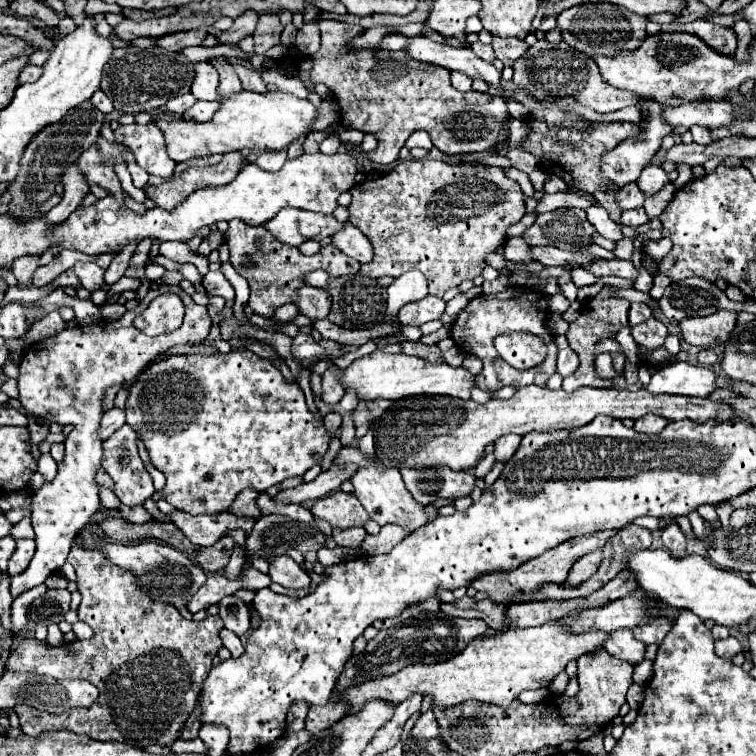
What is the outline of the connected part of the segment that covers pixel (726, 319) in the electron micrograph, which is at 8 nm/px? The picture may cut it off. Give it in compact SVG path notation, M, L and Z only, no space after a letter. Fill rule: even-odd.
M719 310L707 318L685 318L679 322L679 330L687 344L699 348L715 348L729 338L729 332L735 328L735 320L735 312Z

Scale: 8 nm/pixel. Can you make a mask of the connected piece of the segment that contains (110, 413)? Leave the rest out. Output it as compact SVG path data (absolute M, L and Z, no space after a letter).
M111 408L103 414L101 426L99 426L99 438L107 440L115 430L119 430L125 424L125 412L121 408Z

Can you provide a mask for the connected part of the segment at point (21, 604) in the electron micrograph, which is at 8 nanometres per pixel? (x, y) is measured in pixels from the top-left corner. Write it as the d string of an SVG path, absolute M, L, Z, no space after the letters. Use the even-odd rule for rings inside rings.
M39 584L27 592L23 592L21 596L17 596L13 600L13 606L11 606L11 624L13 624L13 634L17 634L19 630L23 630L27 626L27 608L29 604L37 598L37 596L43 596L43 592L47 592L47 586L45 584Z

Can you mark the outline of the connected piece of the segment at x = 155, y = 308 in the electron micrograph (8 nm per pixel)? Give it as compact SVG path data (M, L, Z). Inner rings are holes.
M177 294L157 296L149 308L137 318L135 328L147 336L169 334L183 322L183 302Z

